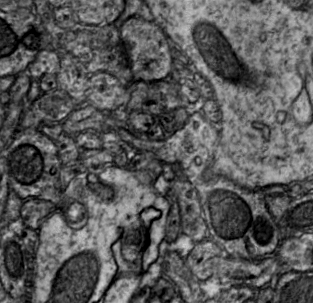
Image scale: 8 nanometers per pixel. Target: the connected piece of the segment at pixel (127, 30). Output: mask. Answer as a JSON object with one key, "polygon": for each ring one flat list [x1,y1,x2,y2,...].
{"polygon":[[133,16,122,23,119,31,135,80,170,79,171,41,157,23]]}

